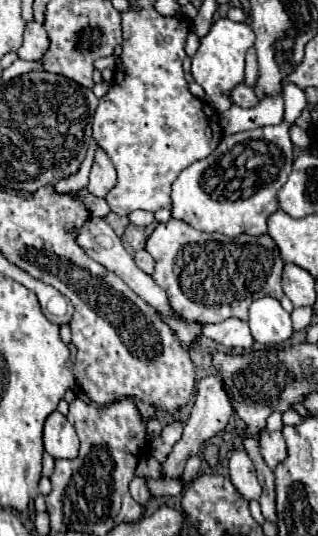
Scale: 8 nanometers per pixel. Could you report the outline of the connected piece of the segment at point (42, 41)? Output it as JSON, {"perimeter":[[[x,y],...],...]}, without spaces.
{"perimeter":[[[29,21],[25,27],[23,45],[17,49],[19,59],[39,61],[43,57],[43,53],[47,51],[47,47],[49,47],[49,37],[47,37],[43,25],[37,21]]]}

